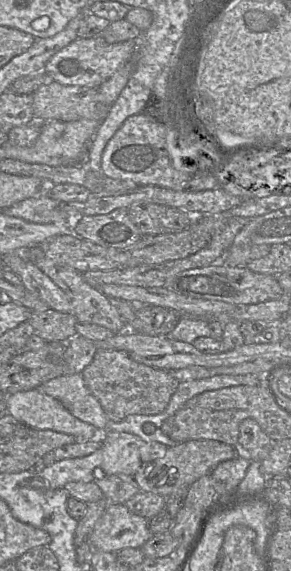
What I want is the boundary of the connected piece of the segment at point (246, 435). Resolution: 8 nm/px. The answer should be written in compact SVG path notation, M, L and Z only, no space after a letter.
M245 419L239 426L239 439L234 447L237 455L249 462L262 462L271 451L272 440L253 419Z

